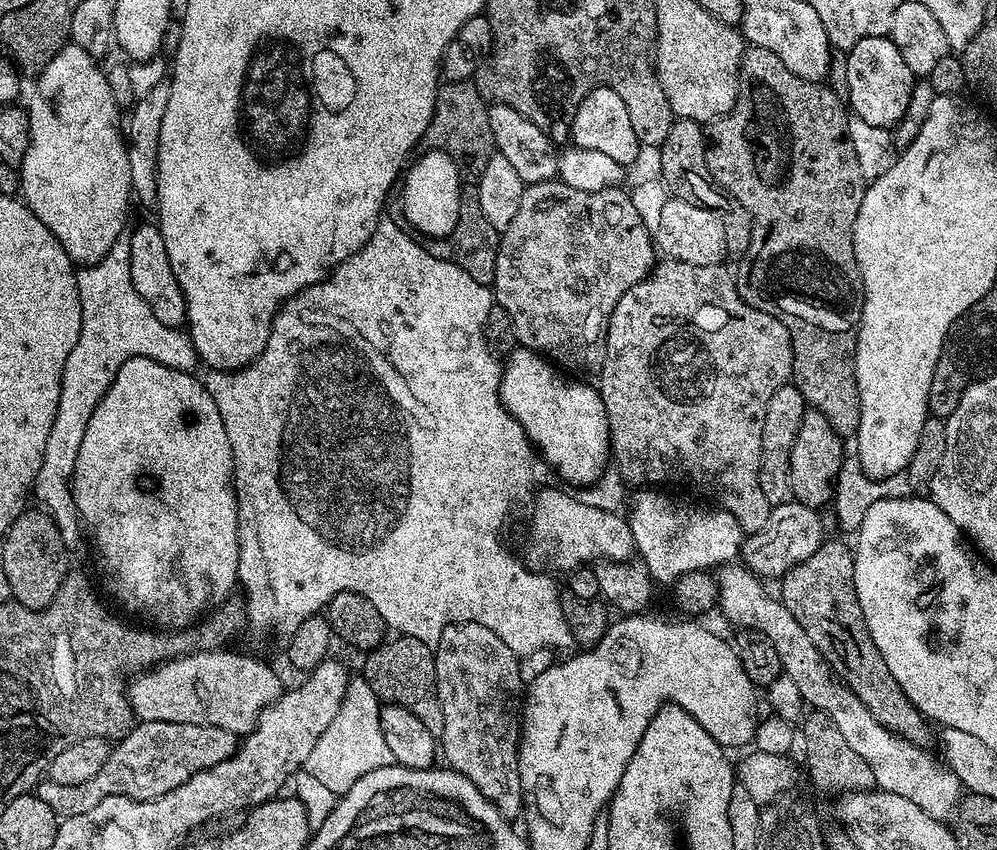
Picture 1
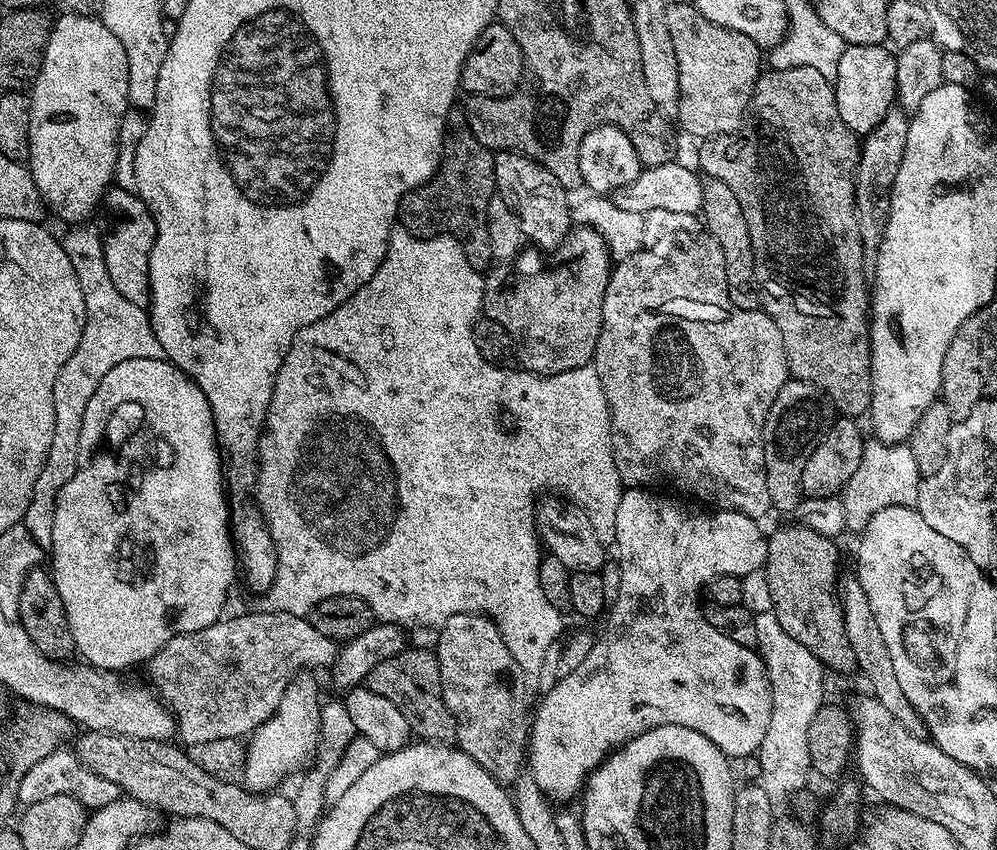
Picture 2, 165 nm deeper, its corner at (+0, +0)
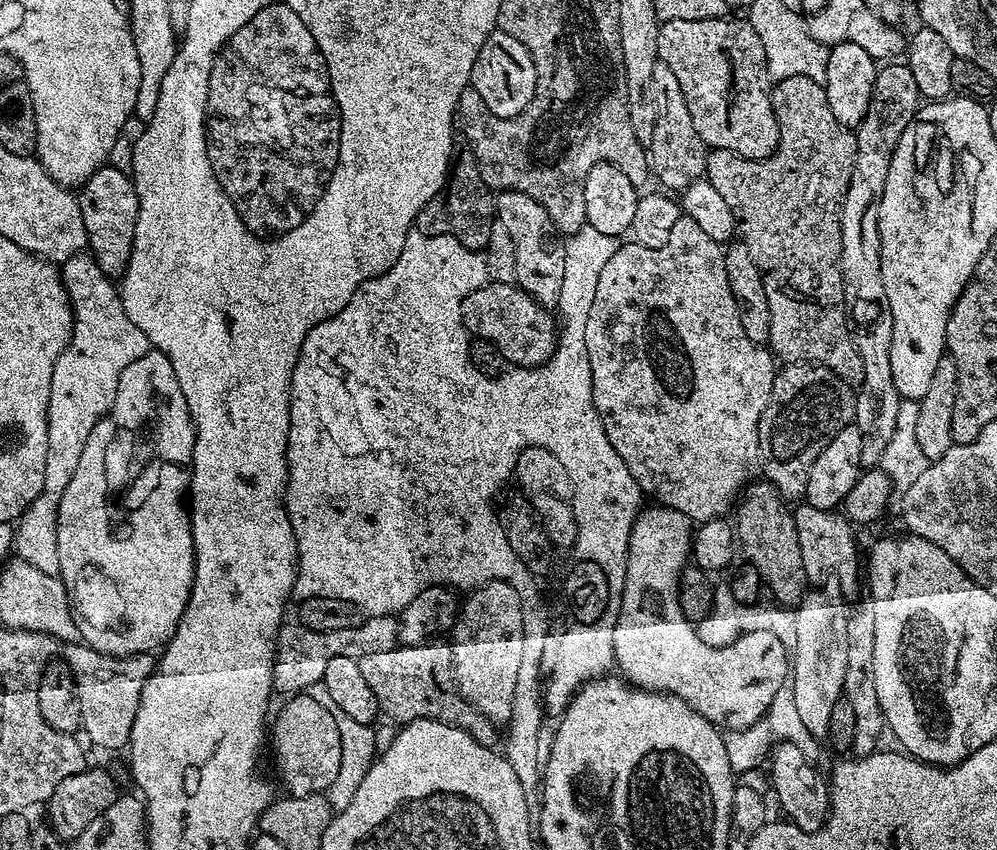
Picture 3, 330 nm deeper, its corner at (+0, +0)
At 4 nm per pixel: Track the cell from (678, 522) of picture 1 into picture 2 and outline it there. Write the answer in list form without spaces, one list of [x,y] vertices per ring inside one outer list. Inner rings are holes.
[[[624,488],[618,502],[618,518],[616,519],[616,535],[614,543],[620,547],[620,581],[614,584],[614,599],[607,613],[608,621],[604,624],[604,633],[595,637],[595,644],[580,665],[565,671],[559,677],[556,685],[549,692],[539,697],[540,705],[535,705],[534,719],[530,724],[530,747],[526,752],[526,760],[530,765],[530,774],[534,782],[544,791],[549,801],[568,800],[571,796],[579,797],[588,775],[608,756],[608,753],[632,740],[638,734],[642,734],[651,728],[658,726],[686,726],[690,730],[698,730],[702,738],[710,738],[714,746],[718,746],[725,756],[748,756],[756,754],[762,746],[762,738],[765,737],[770,721],[770,682],[767,680],[767,666],[764,657],[755,647],[747,648],[739,645],[733,639],[728,638],[722,631],[716,630],[704,616],[705,609],[700,606],[700,591],[705,591],[706,586],[711,585],[717,576],[730,576],[733,574],[748,575],[763,569],[768,553],[768,536],[763,532],[761,521],[750,518],[746,514],[737,512],[725,512],[723,510],[704,510],[708,512],[695,512],[676,500],[667,500],[659,496],[659,491],[643,488]]]

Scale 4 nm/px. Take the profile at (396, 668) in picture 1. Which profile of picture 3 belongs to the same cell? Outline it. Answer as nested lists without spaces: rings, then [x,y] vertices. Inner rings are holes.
[[[433,638],[423,644],[405,644],[378,654],[366,654],[360,659],[362,679],[374,693],[380,712],[392,720],[400,720],[401,725],[412,720],[442,722],[470,734],[474,742],[495,749],[501,743],[501,733],[499,736],[497,725],[461,698],[452,676],[452,646],[442,641]]]

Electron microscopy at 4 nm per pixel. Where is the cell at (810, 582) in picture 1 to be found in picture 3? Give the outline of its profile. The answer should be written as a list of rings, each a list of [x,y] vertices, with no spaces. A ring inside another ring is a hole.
[[[749,483],[742,493],[742,499],[734,508],[734,531],[739,547],[748,555],[745,556],[747,563],[753,564],[758,570],[765,588],[772,591],[772,600],[777,605],[799,605],[809,587],[810,573],[805,570],[802,562],[802,546],[798,542],[793,509],[773,484],[756,483]]]

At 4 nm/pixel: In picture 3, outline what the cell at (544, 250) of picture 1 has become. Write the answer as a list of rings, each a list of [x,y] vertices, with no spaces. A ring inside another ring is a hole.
[[[495,282],[471,292],[460,307],[462,322],[469,333],[475,339],[498,346],[505,361],[517,369],[536,368],[556,353],[558,320],[548,312],[551,311],[538,310],[536,301],[527,292],[521,292],[519,287]]]

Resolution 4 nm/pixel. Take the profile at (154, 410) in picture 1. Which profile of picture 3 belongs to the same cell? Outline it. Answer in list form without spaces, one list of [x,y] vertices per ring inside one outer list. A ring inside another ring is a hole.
[[[149,350],[142,354],[142,358],[130,362],[130,366],[122,370],[122,378],[118,378],[118,390],[110,410],[90,430],[90,438],[86,438],[86,446],[82,446],[82,458],[78,458],[78,470],[74,470],[74,478],[70,478],[70,486],[66,486],[56,507],[59,577],[67,590],[71,616],[80,631],[80,640],[90,645],[93,652],[107,656],[136,656],[139,652],[152,654],[163,649],[167,640],[176,633],[176,624],[192,593],[192,524],[188,520],[186,493],[193,439],[192,419],[188,417],[182,386],[178,386],[178,378],[174,378],[174,366],[170,366],[170,358],[161,352]]]

